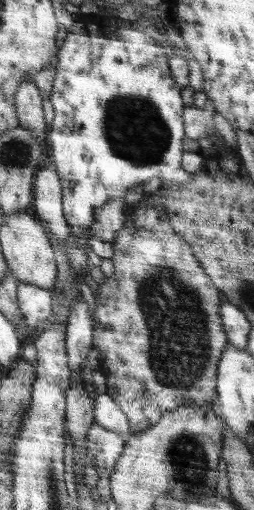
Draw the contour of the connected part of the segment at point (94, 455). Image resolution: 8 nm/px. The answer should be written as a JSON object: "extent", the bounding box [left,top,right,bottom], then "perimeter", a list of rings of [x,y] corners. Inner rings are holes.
{"extent":[86,424,133,476],"perimeter":[[[92,424],[86,435],[86,456],[96,467],[99,476],[105,473],[110,476],[115,470],[117,461],[124,453],[125,445],[133,434],[118,435],[104,426]]]}

